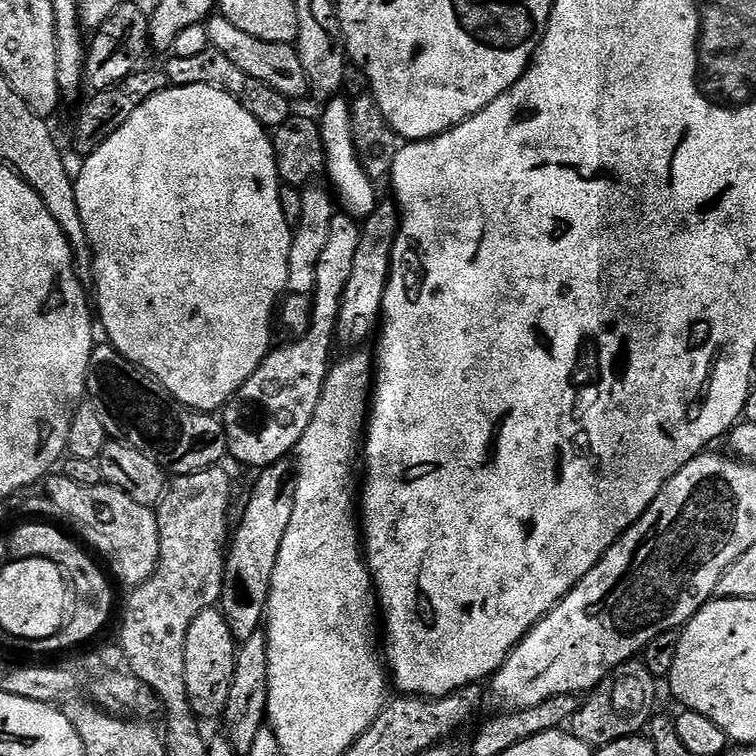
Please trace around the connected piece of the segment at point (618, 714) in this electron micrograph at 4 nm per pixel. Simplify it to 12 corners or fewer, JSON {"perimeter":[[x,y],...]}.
{"perimeter":[[643,659],[587,693],[570,731],[594,750],[643,733],[657,677]]}

